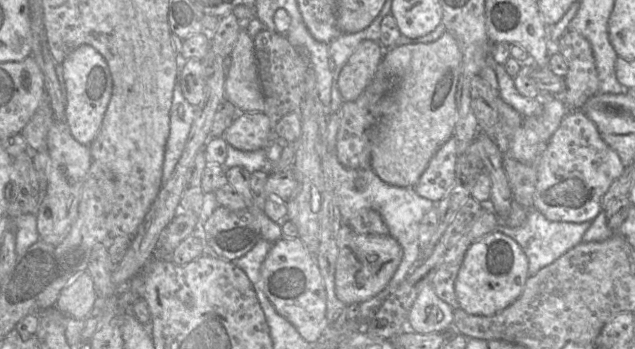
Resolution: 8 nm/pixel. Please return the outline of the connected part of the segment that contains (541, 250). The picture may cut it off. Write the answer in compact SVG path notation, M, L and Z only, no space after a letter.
M535 208L527 212L524 223L517 228L499 224L496 230L514 239L528 258L529 276L550 265L567 251L582 243L583 235L590 223L555 222L548 220Z

